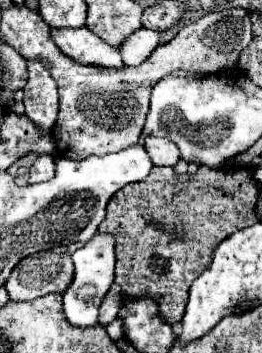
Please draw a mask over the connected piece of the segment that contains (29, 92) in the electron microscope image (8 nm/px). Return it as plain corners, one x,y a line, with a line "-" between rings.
27,60
27,84
23,88
25,116
43,132
49,132
57,120
59,94
53,76
39,60

